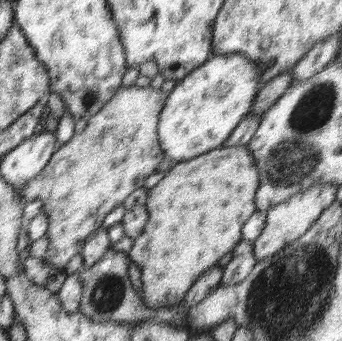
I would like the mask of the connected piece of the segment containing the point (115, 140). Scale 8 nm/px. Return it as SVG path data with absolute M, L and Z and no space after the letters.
M151 85L121 86L97 114L88 118L84 130L73 135L69 142L54 152L45 168L28 182L22 190L22 196L41 200L43 214L47 216L48 228L44 236L49 240L49 245L41 248L40 259L43 262L60 269L65 267L75 255L82 252L85 240L102 227L111 210L122 205L136 188L143 187L147 177L159 168L165 154L159 144L158 120L167 97L167 92Z

